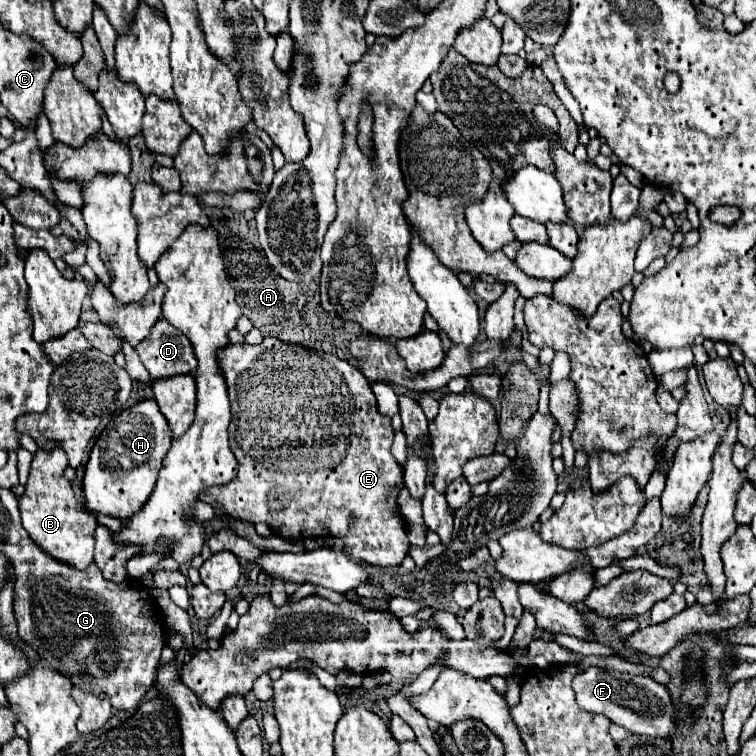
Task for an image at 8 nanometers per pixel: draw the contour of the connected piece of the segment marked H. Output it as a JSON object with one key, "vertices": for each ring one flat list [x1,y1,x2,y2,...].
{"vertices":[[143,400,111,420,99,434,85,464,83,506,87,506,87,512,121,520,127,520,139,512,139,508,143,508,147,502,147,496,153,492,169,446,171,430,155,400]]}

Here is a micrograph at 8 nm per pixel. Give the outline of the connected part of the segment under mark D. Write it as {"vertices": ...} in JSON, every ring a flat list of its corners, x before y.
{"vertices":[[161,318,151,336,139,344,137,354,151,372,151,378,169,378,173,374,191,374,191,342]]}

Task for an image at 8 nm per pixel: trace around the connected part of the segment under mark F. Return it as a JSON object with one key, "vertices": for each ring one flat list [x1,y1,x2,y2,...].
{"vertices":[[591,666,573,678,573,690,577,694,577,704,583,710,591,714,603,714,633,734,667,740,675,734,675,706,671,702,671,694,667,686,649,676,631,676]]}

